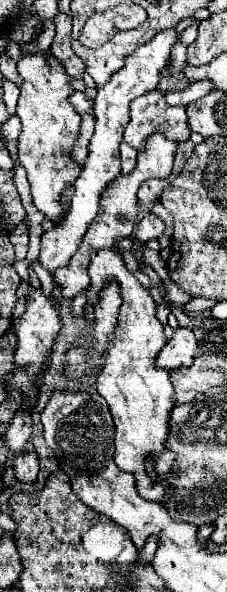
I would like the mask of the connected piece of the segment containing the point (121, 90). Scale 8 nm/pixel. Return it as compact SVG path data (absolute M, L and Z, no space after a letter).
M164 30L160 34L156 34L156 38L152 38L150 42L138 46L134 50L134 54L130 54L126 58L126 64L122 70L118 70L116 74L112 74L110 82L104 84L98 90L98 96L94 100L94 112L96 112L96 132L90 140L90 154L84 162L82 174L76 180L76 188L74 188L74 196L72 196L72 204L70 204L70 212L66 214L64 222L58 224L52 230L46 230L42 234L42 250L38 256L38 262L42 264L44 270L54 272L56 268L62 268L70 262L70 258L74 256L74 252L78 250L88 224L94 220L94 216L98 214L100 208L100 194L102 190L120 174L120 142L122 142L122 130L126 128L128 120L130 120L130 102L150 90L154 90L160 82L160 70L166 66L170 50L176 42L176 30Z

